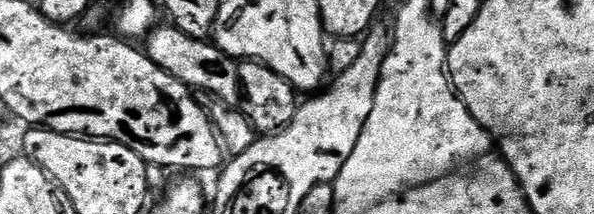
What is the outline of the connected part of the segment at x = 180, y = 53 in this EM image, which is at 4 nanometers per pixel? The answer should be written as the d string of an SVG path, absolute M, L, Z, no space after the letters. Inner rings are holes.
M173 25L162 26L155 26L144 39L144 50L153 63L160 65L160 69L164 69L195 92L215 95L220 101L231 105L243 98L238 72L239 60L221 51L213 42L188 37L188 33Z

